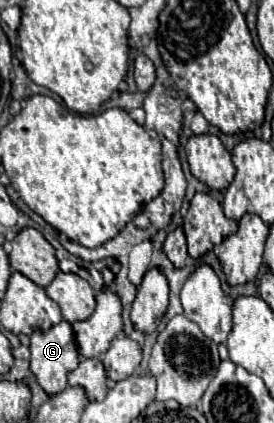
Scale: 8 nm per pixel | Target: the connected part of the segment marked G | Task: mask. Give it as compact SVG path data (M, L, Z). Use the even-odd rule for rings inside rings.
M62 319L58 325L52 325L50 329L44 329L44 331L34 331L30 335L30 369L32 373L36 375L38 383L42 385L42 389L52 395L52 393L58 393L62 391L68 381L68 373L72 369L78 367L80 359L78 359L78 345L76 345L76 339L74 339L74 331L72 331L72 323Z

